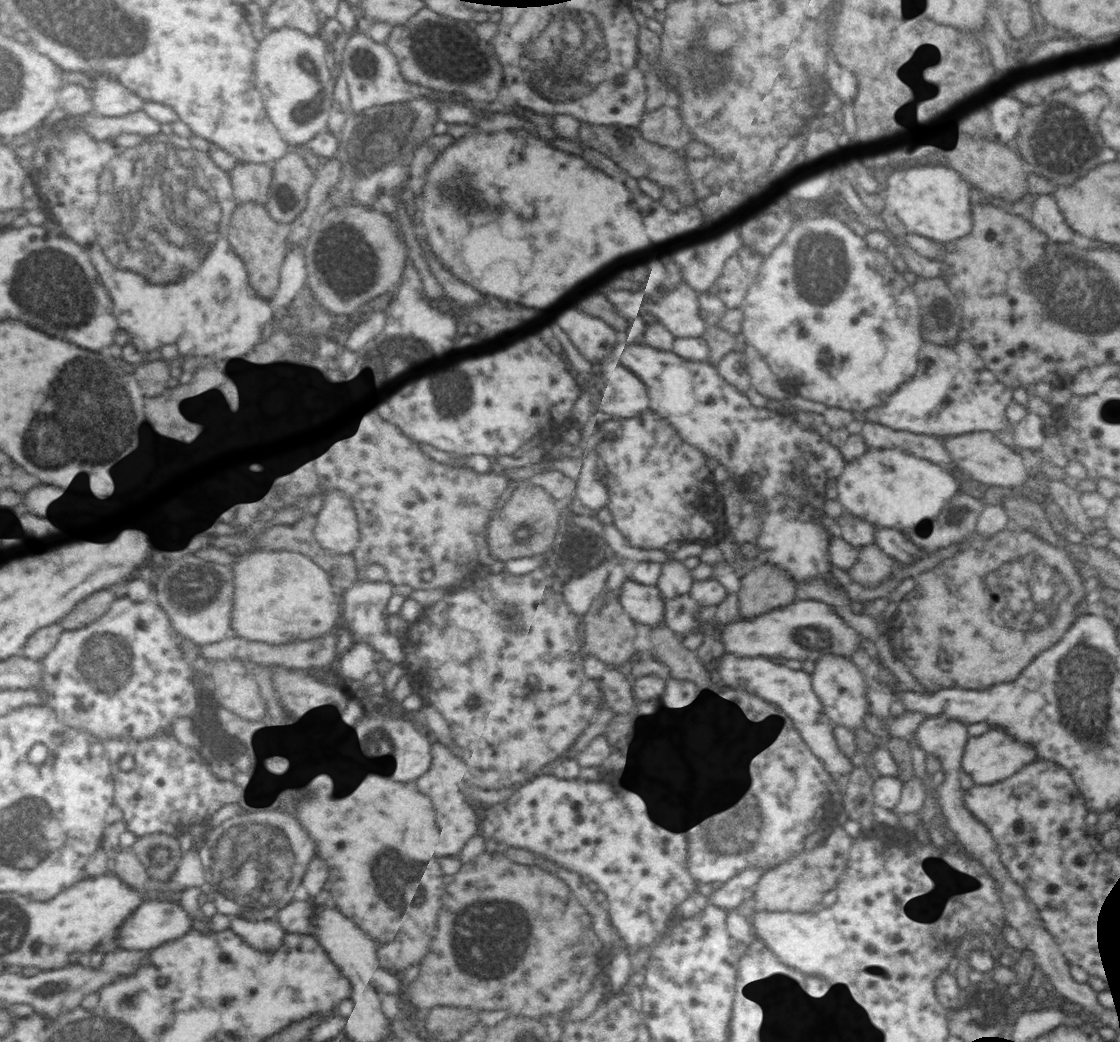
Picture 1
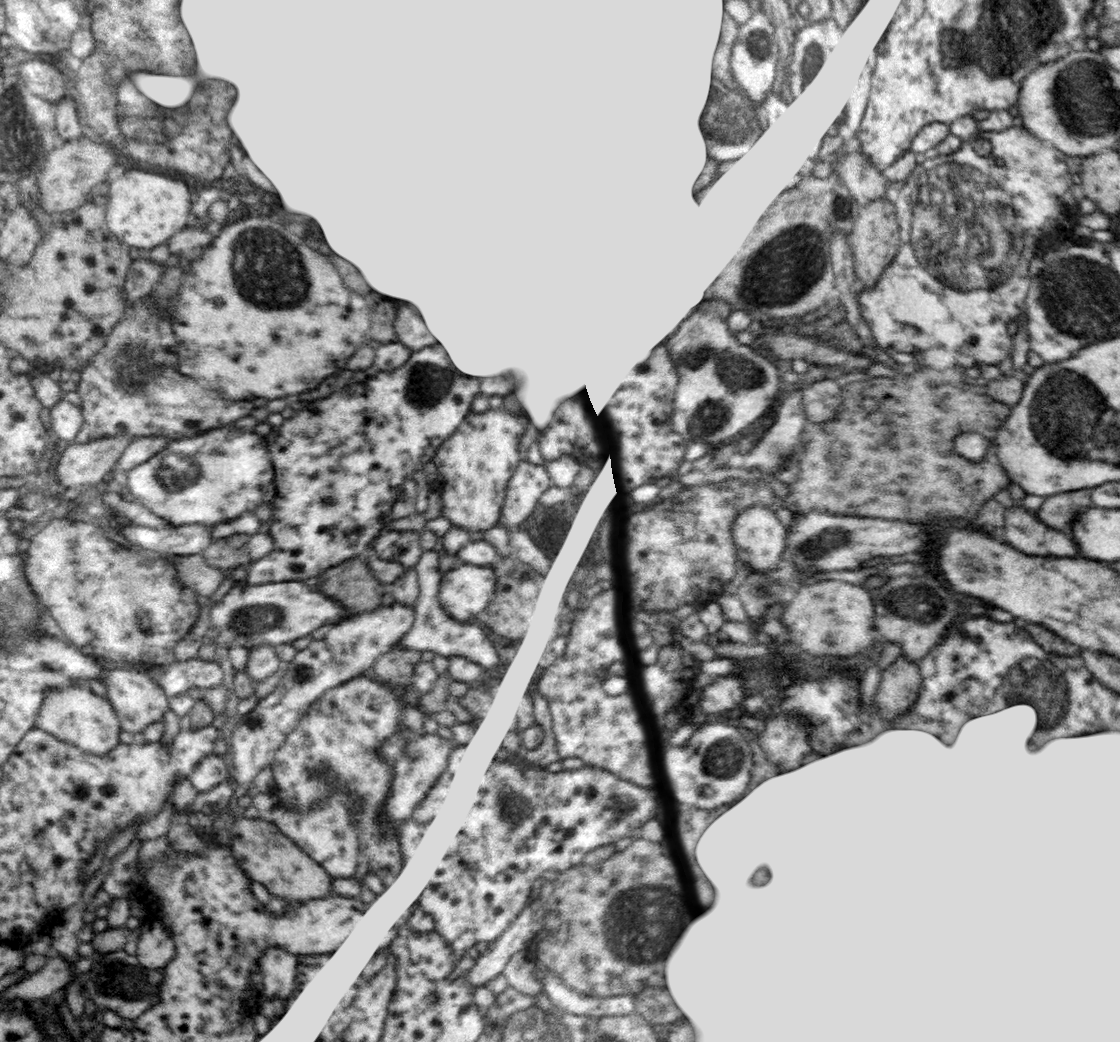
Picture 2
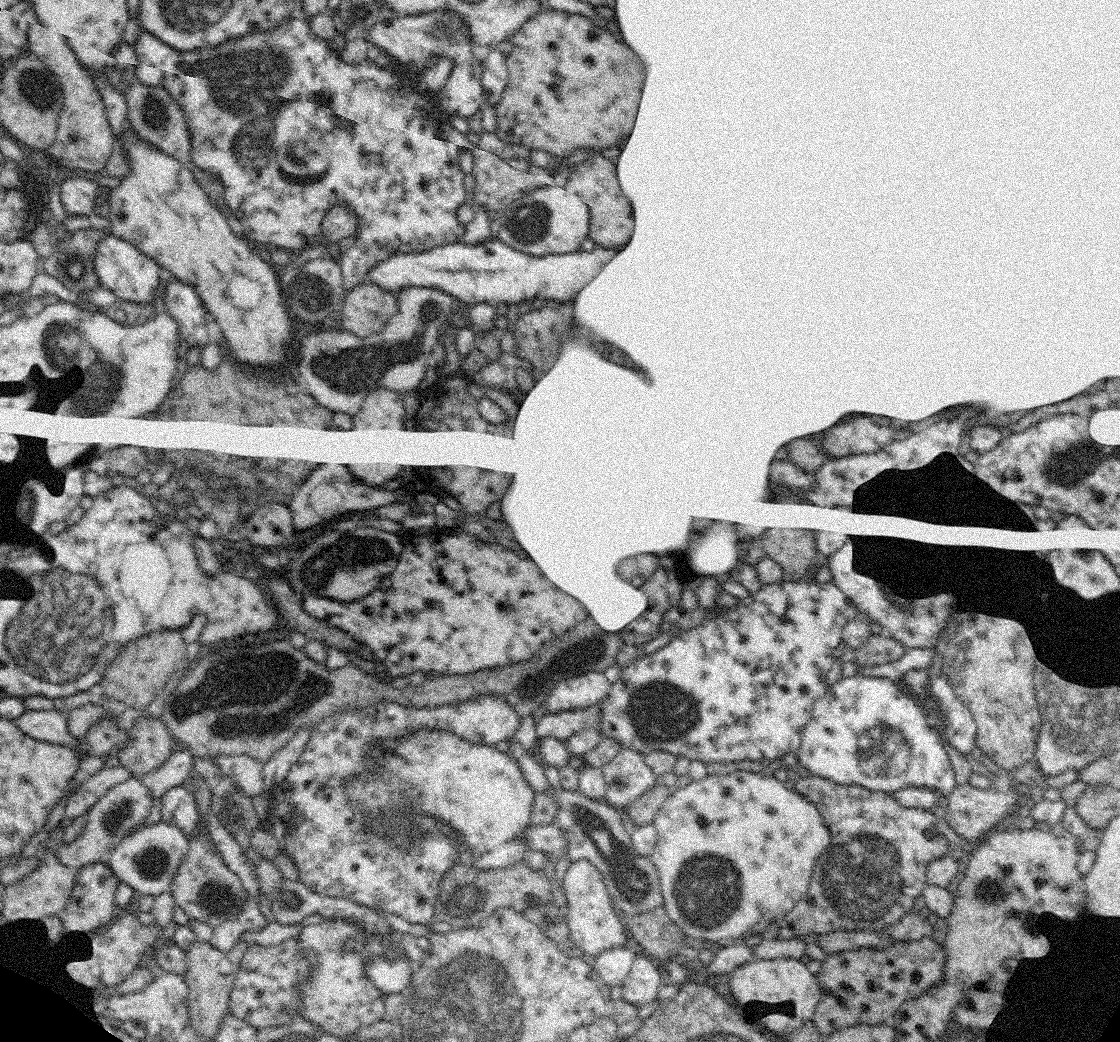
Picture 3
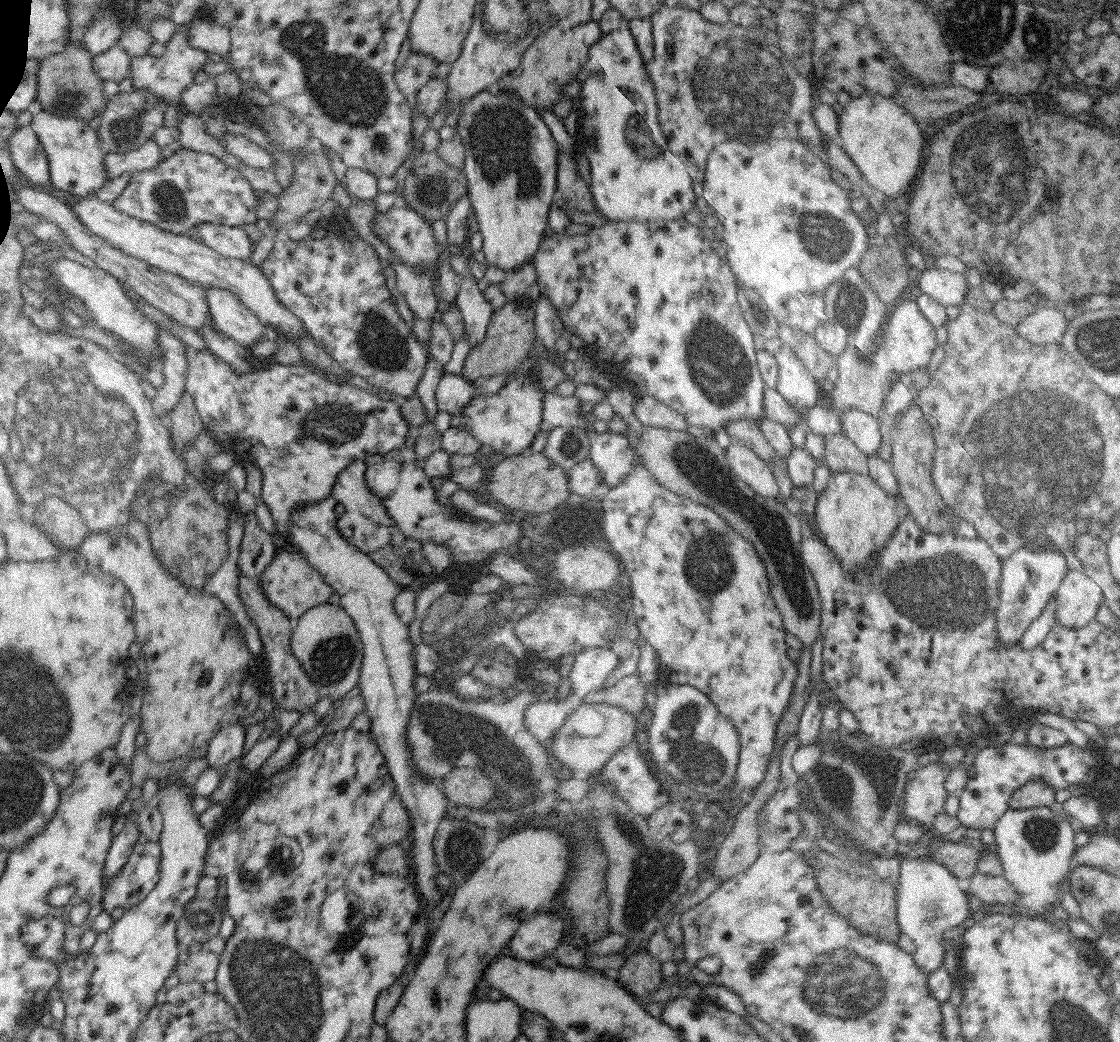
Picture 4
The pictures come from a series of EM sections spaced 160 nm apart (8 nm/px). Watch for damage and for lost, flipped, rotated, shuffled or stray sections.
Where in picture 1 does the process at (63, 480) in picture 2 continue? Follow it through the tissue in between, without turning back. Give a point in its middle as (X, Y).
(980, 456)

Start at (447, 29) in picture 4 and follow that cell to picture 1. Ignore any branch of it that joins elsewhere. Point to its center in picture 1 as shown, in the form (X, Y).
(994, 756)

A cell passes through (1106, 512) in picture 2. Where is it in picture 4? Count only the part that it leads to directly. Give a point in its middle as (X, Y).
(491, 1026)

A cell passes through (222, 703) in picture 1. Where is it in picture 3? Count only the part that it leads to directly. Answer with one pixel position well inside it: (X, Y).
(338, 222)

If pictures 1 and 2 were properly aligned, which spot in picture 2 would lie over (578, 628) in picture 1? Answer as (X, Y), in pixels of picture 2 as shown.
(562, 624)

